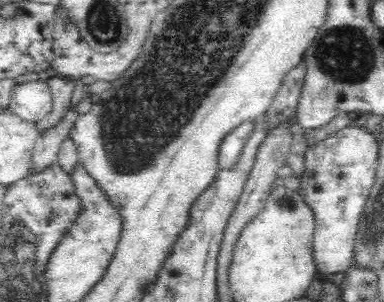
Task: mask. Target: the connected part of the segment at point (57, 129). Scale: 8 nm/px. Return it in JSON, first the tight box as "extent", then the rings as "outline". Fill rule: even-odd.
{"extent":[32,107,80,172],"outline":[[[69,107],[59,124],[54,125],[53,128],[45,129],[41,133],[32,155],[34,172],[44,172],[56,164],[61,144],[70,138],[72,128],[76,126],[78,120],[80,119],[76,110]]]}

